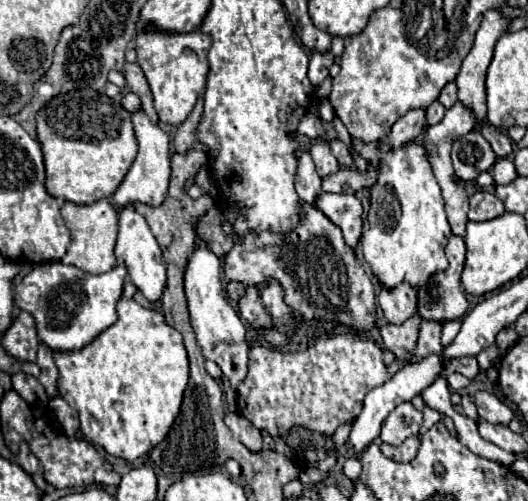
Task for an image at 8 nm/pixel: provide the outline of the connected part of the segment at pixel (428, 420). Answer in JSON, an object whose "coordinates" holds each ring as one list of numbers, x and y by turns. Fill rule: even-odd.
{"coordinates":[[423,408,423,424,421,426,421,434,426,433,430,427,433,426,433,424,437,422,442,422,445,424,447,430,449,433,453,436,457,436,457,432,454,426,453,421,445,416,444,414,435,414,435,411,431,408]]}

